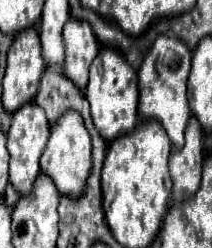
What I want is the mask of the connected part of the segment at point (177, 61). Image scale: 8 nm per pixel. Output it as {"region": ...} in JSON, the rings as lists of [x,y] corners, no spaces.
{"region":[[[159,35],[139,69],[139,115],[155,119],[167,131],[175,149],[183,147],[183,131],[191,109],[187,105],[187,77],[191,67],[191,51],[181,39]]]}

